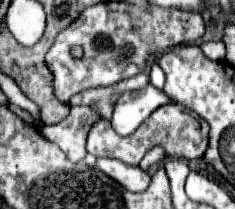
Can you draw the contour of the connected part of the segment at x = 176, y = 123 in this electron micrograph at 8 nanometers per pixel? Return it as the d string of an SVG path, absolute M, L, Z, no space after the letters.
M172 101L160 107L160 111L154 111L132 135L128 137L118 137L118 133L110 127L108 121L98 121L90 135L88 135L88 153L96 157L112 157L118 161L124 161L126 165L138 165L146 151L152 147L162 147L166 157L178 157L178 159L200 159L208 147L208 123L200 119L190 109L184 105Z

